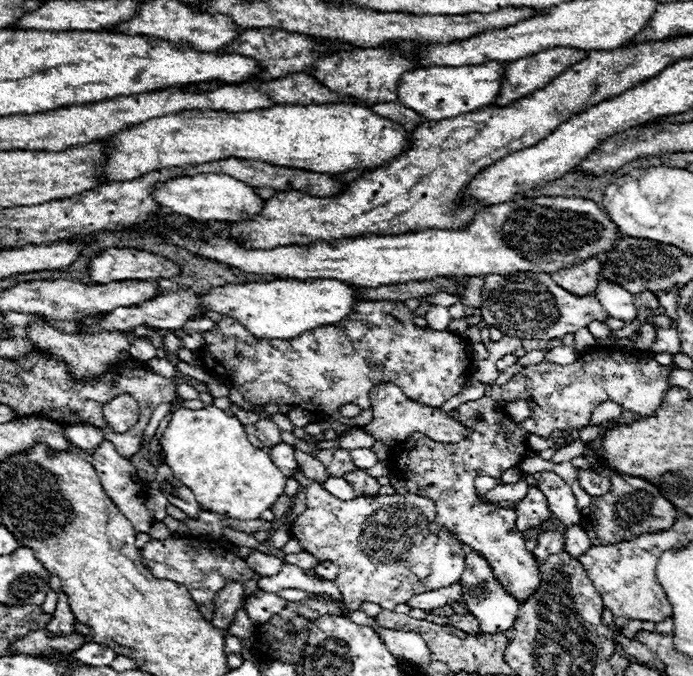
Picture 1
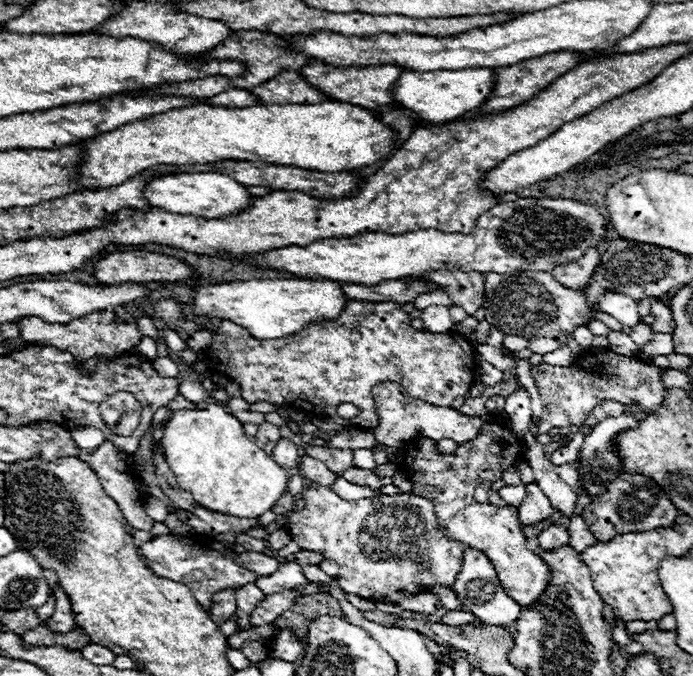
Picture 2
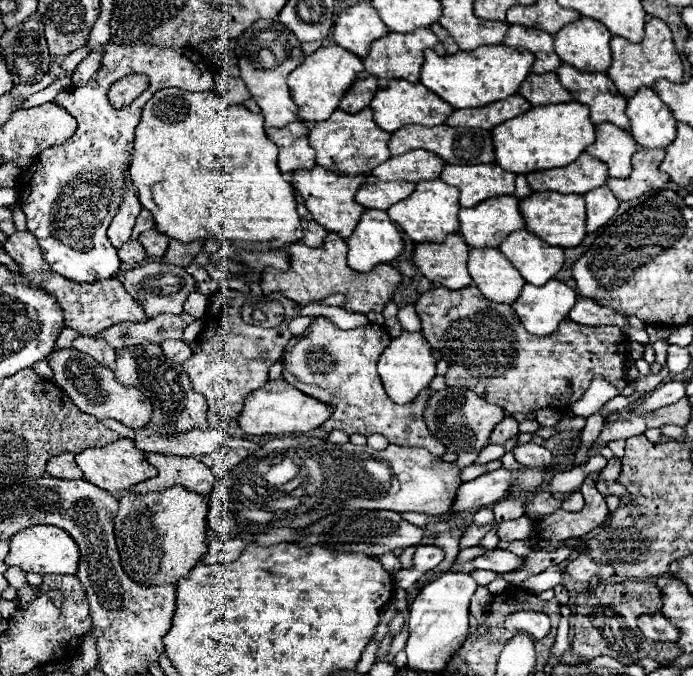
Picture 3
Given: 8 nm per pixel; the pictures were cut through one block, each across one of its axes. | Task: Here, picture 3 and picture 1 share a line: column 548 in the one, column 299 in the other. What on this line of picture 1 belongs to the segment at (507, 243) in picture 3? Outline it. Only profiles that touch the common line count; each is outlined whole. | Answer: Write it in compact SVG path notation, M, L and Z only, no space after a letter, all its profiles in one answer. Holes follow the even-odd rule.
M538 196L538 198L518 198L502 202L498 206L488 206L478 216L474 216L468 230L420 230L398 236L358 236L358 238L340 238L340 240L320 240L304 246L278 246L272 250L244 250L224 232L218 240L210 242L192 242L178 234L166 236L170 244L176 244L196 256L210 258L220 264L228 264L252 274L274 274L290 280L340 280L352 286L376 288L380 284L406 284L410 280L422 282L438 276L484 276L484 274L510 274L510 272L558 272L560 268L570 268L590 256L600 256L608 252L612 244L620 238L618 228L610 216L596 206L592 200L584 198L564 198L564 196Z

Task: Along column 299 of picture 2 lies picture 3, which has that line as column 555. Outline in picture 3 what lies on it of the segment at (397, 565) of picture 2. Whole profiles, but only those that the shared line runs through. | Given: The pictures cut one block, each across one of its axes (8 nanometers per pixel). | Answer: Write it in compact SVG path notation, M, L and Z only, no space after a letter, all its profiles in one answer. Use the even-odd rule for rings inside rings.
M592 476L584 480L580 492L584 494L584 508L580 512L566 512L560 508L554 514L538 520L532 536L544 538L550 544L560 546L564 540L580 538L592 528L600 526L610 512L606 508L604 496L596 490L596 482Z

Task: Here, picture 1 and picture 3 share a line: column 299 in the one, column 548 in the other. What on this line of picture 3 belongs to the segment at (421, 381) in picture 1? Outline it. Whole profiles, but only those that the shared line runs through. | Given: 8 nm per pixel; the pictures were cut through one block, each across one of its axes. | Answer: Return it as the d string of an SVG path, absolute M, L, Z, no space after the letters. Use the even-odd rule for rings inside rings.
M444 286L420 294L416 300L416 314L422 320L422 334L432 348L440 350L442 360L448 362L448 372L444 374L448 386L472 388L480 398L500 404L510 414L534 412L540 408L568 408L574 404L590 386L590 380L600 374L616 388L624 388L626 382L626 358L628 358L628 338L614 326L582 326L572 320L564 320L556 334L552 336L532 336L524 330L516 312L508 304L492 304L484 300L476 288L448 290Z

